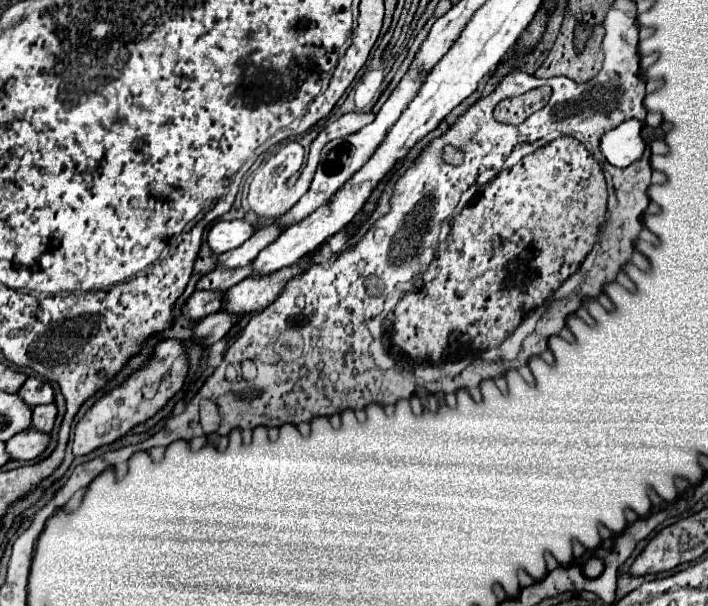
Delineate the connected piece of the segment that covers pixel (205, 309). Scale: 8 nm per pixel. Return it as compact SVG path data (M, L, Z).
M213 289L213 291L195 291L191 299L183 305L183 313L189 315L191 319L199 321L211 313L221 311L225 303L225 291Z

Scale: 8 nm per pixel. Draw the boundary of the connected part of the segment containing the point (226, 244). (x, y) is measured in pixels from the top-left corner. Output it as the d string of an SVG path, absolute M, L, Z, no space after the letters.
M245 219L217 221L207 235L207 243L213 253L221 255L225 251L241 247L253 233L255 233L255 227Z

